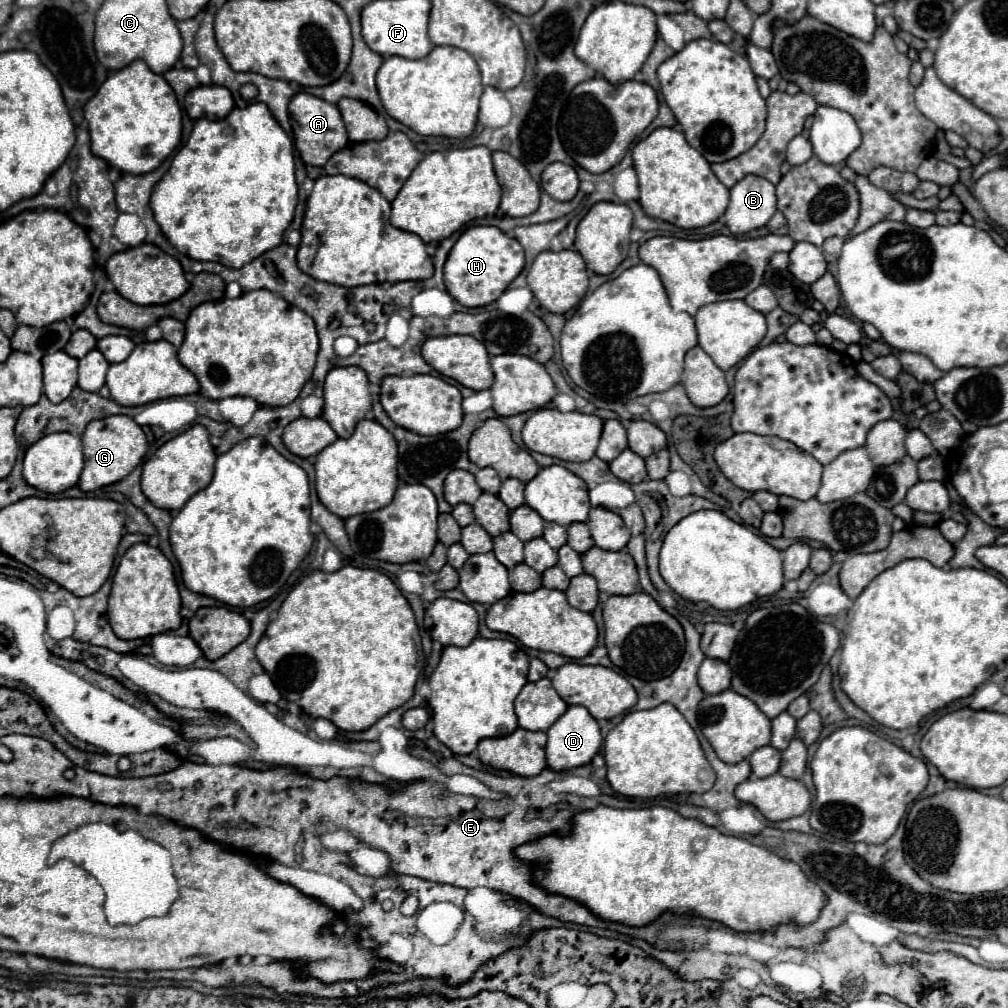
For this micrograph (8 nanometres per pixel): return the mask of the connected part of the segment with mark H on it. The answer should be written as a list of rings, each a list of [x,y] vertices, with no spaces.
[[[470,226],[452,246],[444,264],[444,284],[454,300],[466,308],[492,304],[524,268],[524,250],[516,238],[508,238],[494,226]]]

